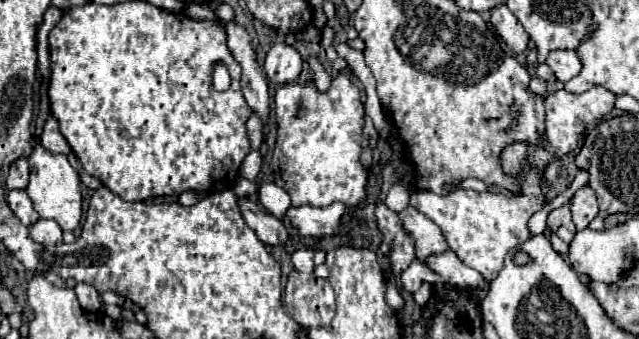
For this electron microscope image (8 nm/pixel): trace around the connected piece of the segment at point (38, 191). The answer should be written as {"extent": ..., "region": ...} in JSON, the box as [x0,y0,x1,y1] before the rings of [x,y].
{"extent":[26,137,82,231],"region":[[[34,137],[34,147],[28,157],[30,165],[30,183],[26,193],[34,203],[34,209],[44,219],[54,219],[62,231],[74,231],[82,219],[82,193],[80,193],[80,177],[74,167],[68,163],[66,155],[54,155],[46,151],[38,137]]]}

